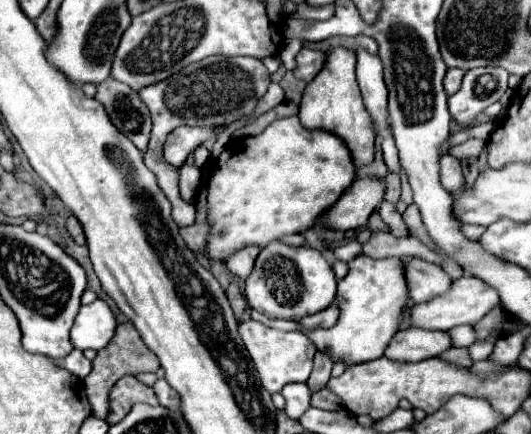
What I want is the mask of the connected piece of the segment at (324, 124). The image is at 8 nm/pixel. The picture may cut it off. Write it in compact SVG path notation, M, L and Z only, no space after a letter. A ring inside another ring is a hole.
M333 48L327 52L325 70L317 74L313 82L307 84L301 106L299 106L299 120L307 130L327 130L339 136L351 152L353 164L357 168L371 164L375 156L375 126L373 120L363 104L357 78L355 78L355 52L347 48Z

